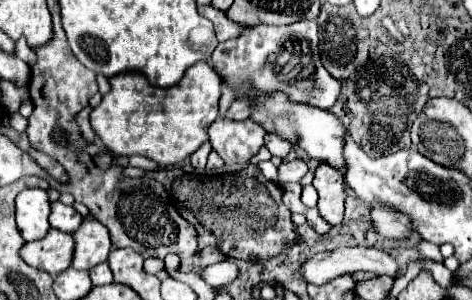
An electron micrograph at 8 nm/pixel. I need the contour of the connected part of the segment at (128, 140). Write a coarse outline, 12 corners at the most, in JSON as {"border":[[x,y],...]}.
{"border":[[209,62],[169,88],[111,78],[91,112],[117,156],[175,166],[209,140],[221,78]]}

